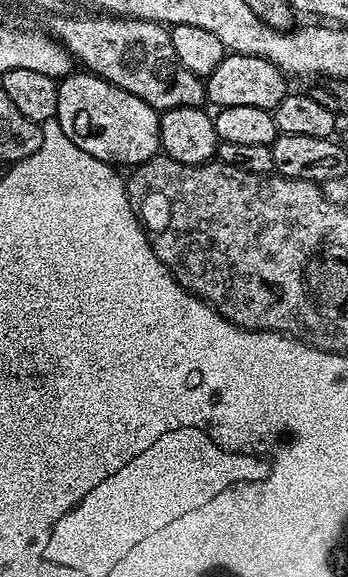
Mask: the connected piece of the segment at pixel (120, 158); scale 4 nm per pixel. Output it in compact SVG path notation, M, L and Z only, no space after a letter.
M73 71L63 78L58 84L58 111L54 120L62 127L62 131L66 135L66 139L70 139L70 143L74 143L78 147L82 147L82 151L86 151L86 155L94 155L94 159L102 159L106 164L113 167L121 167L120 165L128 165L127 167L135 167L143 165L150 158L157 156L161 152L160 148L160 113L152 109L146 103L142 103L142 99L138 99L138 95L130 95L130 91L122 91L122 87L110 84L106 79L97 77L95 73L87 71Z

